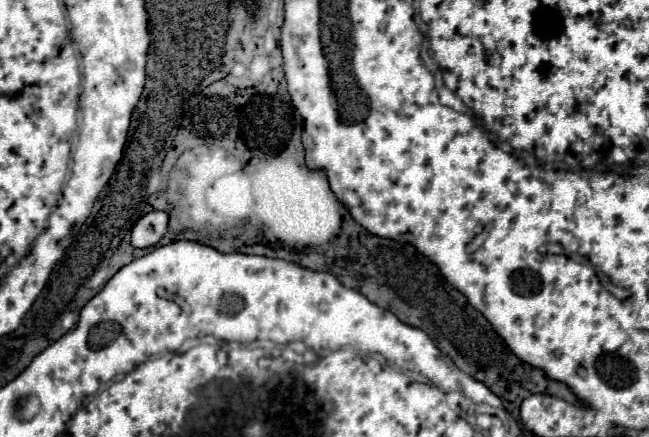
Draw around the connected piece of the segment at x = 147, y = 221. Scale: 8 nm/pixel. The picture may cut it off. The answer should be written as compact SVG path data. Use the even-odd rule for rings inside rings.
M152 211L144 215L132 229L132 245L138 249L154 247L168 229L168 215L164 211Z

